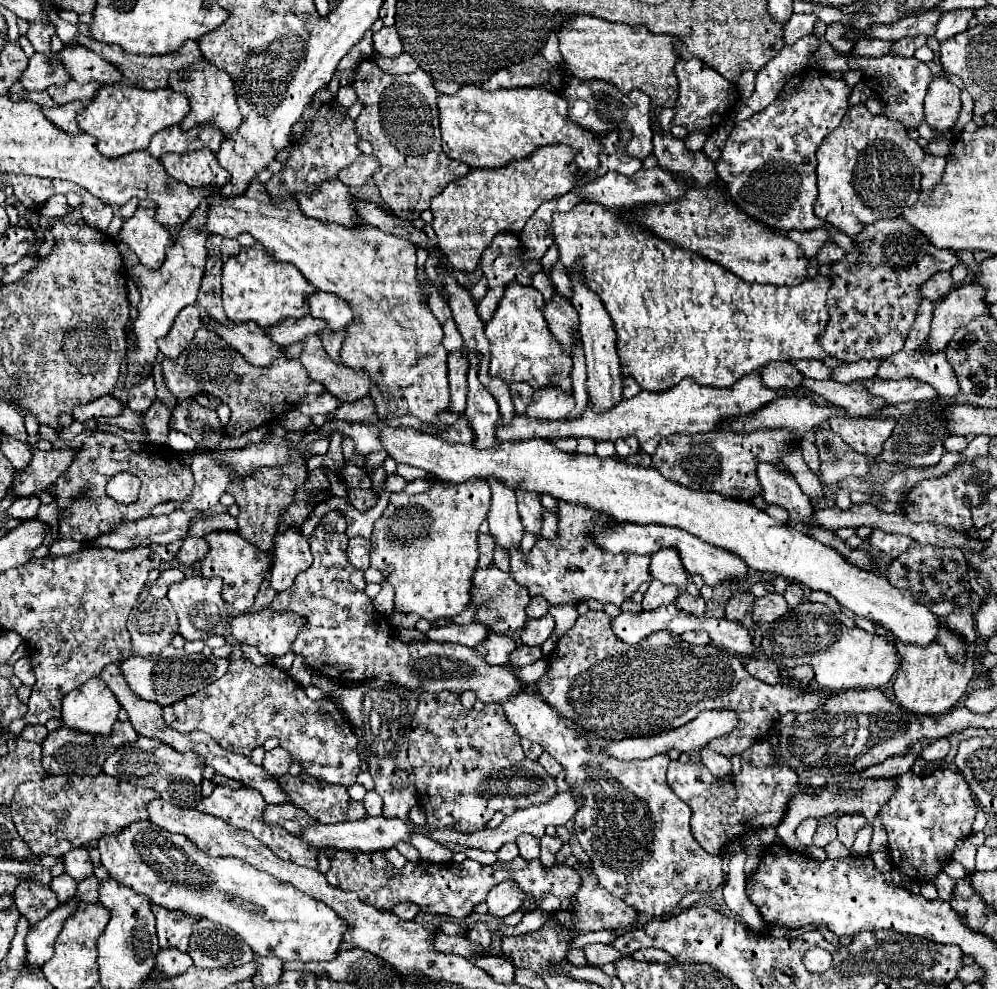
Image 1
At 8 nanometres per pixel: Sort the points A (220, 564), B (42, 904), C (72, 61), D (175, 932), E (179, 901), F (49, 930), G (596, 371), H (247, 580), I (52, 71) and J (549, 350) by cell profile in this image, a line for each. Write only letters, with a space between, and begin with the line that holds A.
A H
B
C
D
E
F
G
I
J

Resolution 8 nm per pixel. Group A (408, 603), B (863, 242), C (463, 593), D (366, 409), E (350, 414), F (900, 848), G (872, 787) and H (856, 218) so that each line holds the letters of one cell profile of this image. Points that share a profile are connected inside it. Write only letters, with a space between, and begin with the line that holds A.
A C
B
D E
F
G
H

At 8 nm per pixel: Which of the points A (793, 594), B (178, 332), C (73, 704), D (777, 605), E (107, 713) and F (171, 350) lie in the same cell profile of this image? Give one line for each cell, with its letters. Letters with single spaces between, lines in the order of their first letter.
A
B F
C E
D

